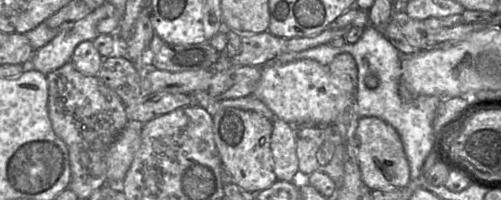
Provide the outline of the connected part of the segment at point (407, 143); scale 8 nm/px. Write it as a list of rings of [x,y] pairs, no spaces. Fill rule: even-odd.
[[[368,25],[364,30],[363,35],[356,43],[345,43],[342,47],[339,48],[333,48],[330,46],[330,44],[322,44],[305,51],[283,53],[274,58],[273,62],[270,63],[286,64],[301,59],[313,59],[322,65],[329,66],[334,58],[342,53],[351,54],[354,57],[358,68],[356,98],[354,100],[354,110],[356,113],[360,116],[360,118],[378,117],[392,125],[401,137],[405,154],[410,166],[410,172],[412,172],[413,164],[415,168],[417,168],[417,161],[420,160],[420,157],[422,157],[422,167],[424,158],[426,155],[428,156],[430,152],[432,152],[433,141],[435,139],[433,120],[441,98],[436,95],[417,95],[414,100],[409,102],[403,101],[401,99],[399,94],[399,85],[401,82],[401,53],[381,32],[378,31],[378,29],[376,29],[375,26]],[[368,74],[373,74],[378,78],[379,85],[377,88],[370,89],[366,86],[365,78]]]

